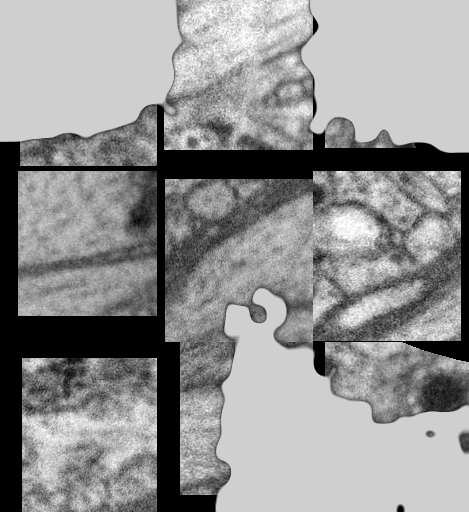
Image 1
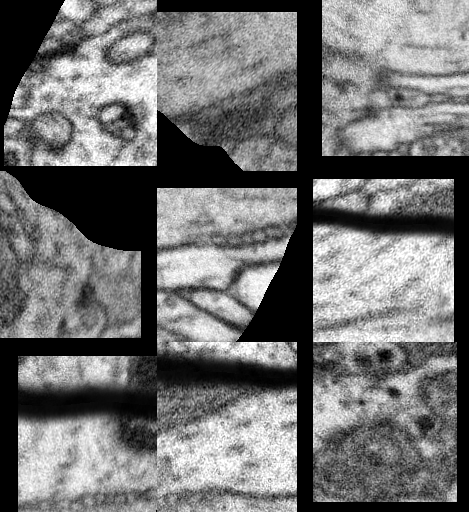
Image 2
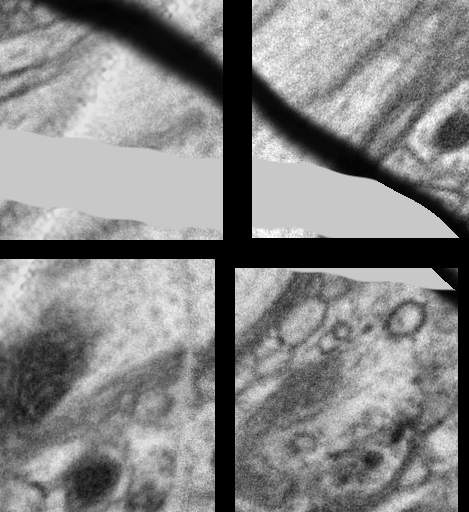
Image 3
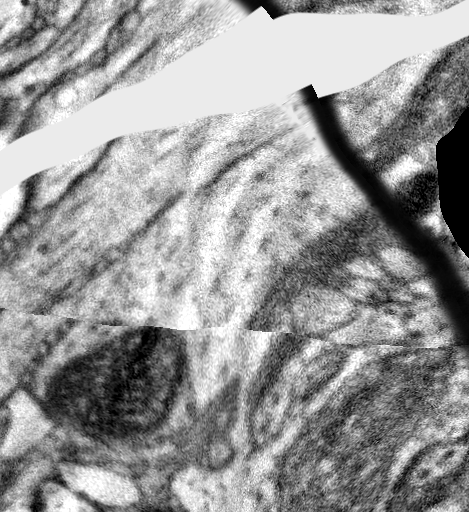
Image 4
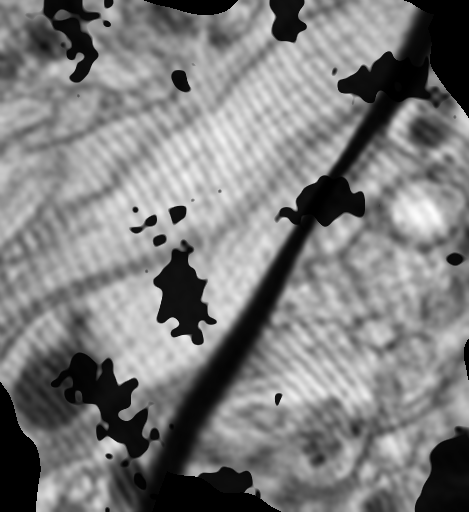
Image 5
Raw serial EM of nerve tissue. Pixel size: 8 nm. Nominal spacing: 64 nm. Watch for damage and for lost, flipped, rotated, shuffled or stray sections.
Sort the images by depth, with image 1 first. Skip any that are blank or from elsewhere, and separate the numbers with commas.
1, 5, 3, 2, 4

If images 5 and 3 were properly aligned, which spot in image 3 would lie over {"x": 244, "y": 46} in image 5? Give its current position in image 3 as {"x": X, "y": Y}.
{"x": 215, "y": 10}

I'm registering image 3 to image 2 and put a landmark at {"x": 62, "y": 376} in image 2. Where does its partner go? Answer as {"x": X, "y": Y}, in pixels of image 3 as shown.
{"x": 187, "y": 422}

